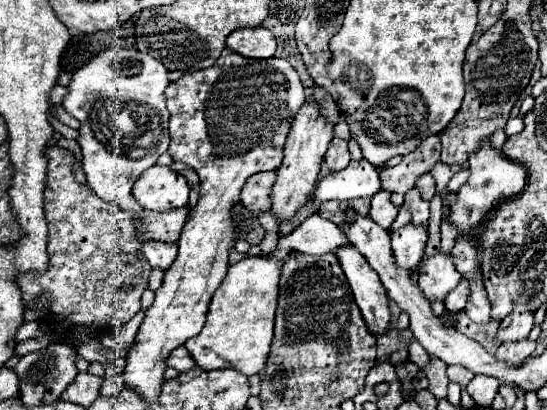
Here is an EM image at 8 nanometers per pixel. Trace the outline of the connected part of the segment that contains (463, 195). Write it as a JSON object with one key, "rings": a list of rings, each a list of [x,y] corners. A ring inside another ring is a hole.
{"rings":[[[489,137],[485,141],[481,141],[481,147],[475,153],[471,153],[471,157],[467,159],[467,165],[469,165],[471,175],[455,191],[457,199],[455,199],[455,205],[451,205],[449,221],[451,221],[451,225],[455,225],[455,229],[459,233],[459,237],[455,241],[455,247],[451,251],[451,257],[453,257],[453,263],[455,263],[455,269],[461,273],[463,279],[469,281],[469,299],[467,299],[465,313],[475,323],[487,323],[489,321],[489,313],[491,313],[491,305],[489,305],[489,299],[487,299],[487,293],[485,293],[485,285],[483,285],[483,275],[481,275],[477,233],[479,233],[481,225],[487,221],[487,215],[501,201],[513,199],[523,191],[523,187],[527,185],[527,169],[521,163],[511,161],[501,151],[497,151]]]}

